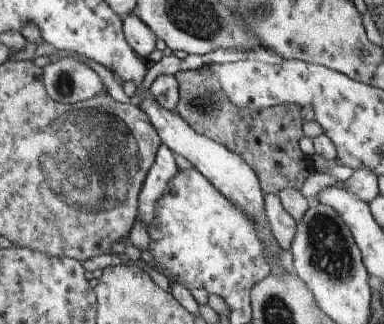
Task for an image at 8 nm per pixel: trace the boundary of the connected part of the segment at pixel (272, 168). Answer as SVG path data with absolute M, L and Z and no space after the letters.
M207 69L180 71L174 76L177 78L179 88L176 112L200 134L225 144L233 153L239 154L258 174L264 193L279 195L287 188L300 191L305 179L314 174L313 171L316 170L312 166L312 158L299 149L299 139L303 137L303 119L299 105L285 102L262 110L240 108L222 91L222 85L214 82L212 73Z

